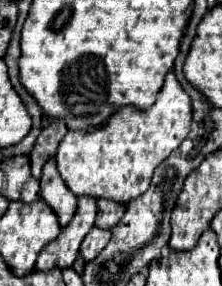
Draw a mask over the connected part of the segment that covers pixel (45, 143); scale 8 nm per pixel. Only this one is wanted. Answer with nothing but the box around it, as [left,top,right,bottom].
[30,119,68,179]

